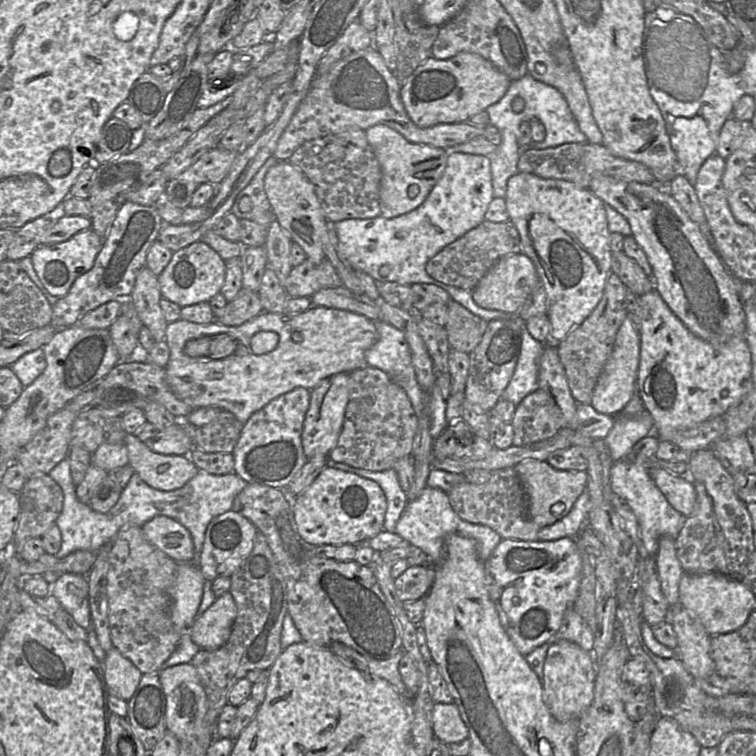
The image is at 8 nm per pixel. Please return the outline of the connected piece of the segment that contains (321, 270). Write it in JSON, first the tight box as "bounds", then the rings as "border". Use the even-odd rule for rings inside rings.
{"bounds":[286,258,342,297],"border":[[[327,258],[319,264],[306,259],[293,267],[286,282],[289,297],[311,297],[323,288],[342,286],[340,276]]]}

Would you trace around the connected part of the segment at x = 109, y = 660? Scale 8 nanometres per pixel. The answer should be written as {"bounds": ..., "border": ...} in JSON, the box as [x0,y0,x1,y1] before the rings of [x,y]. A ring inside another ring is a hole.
{"bounds":[103,647,141,701],"border":[[[114,647],[107,652],[103,666],[109,694],[129,701],[141,681],[141,671]]]}

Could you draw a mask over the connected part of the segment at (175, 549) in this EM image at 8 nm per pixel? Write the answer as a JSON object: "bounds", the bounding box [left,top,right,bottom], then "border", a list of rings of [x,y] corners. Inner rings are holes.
{"bounds":[141,516,194,563],"border":[[[156,516],[141,528],[150,543],[177,563],[192,563],[194,560],[191,533],[175,519]]]}

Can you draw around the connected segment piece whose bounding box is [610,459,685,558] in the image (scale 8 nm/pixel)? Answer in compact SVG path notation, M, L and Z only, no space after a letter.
M621 459L613 462L610 469L612 491L624 500L637 519L642 541L639 554L644 558L656 554L660 537L669 536L675 540L685 521L685 516L670 505L665 495L651 479L647 467L647 464L635 464L627 459Z

